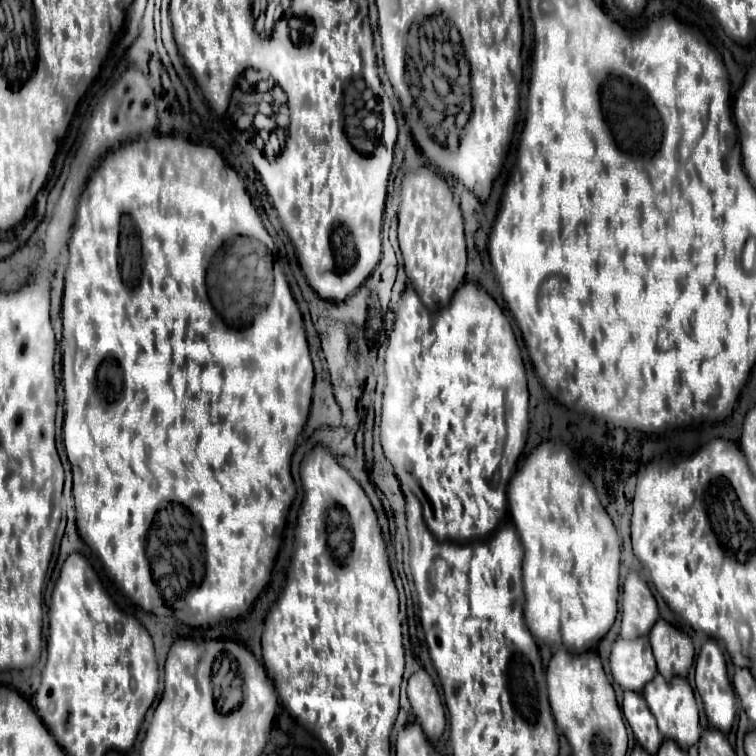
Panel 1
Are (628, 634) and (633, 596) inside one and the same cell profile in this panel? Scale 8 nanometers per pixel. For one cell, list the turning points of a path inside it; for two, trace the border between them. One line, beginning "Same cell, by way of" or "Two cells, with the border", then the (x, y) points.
Same cell, by way of (630, 615)

